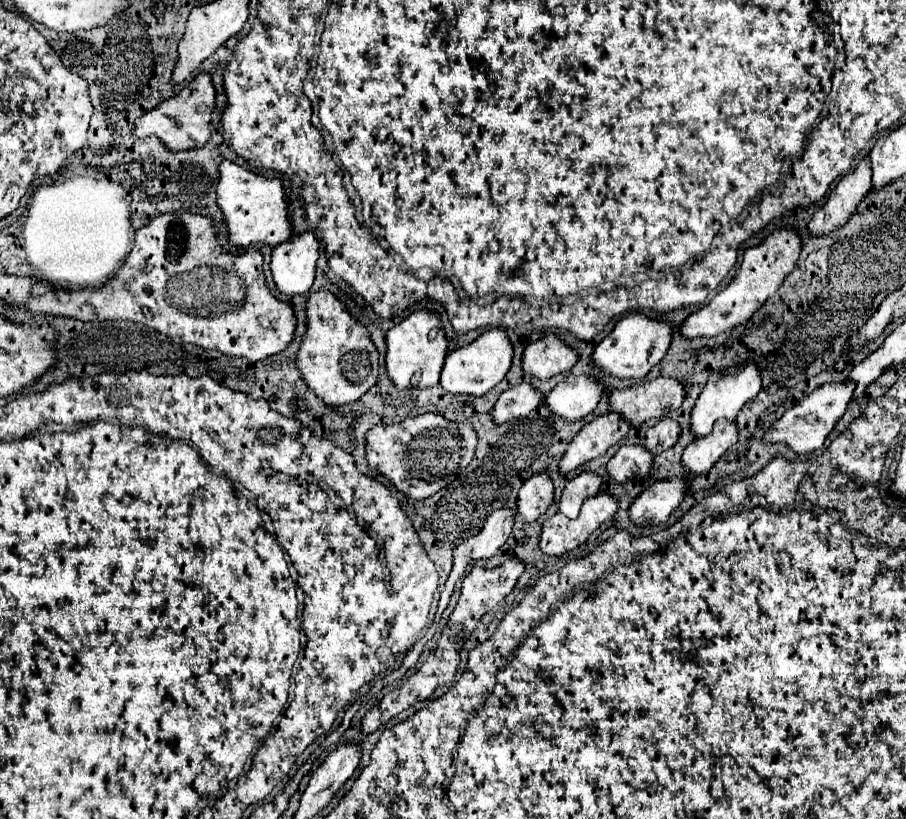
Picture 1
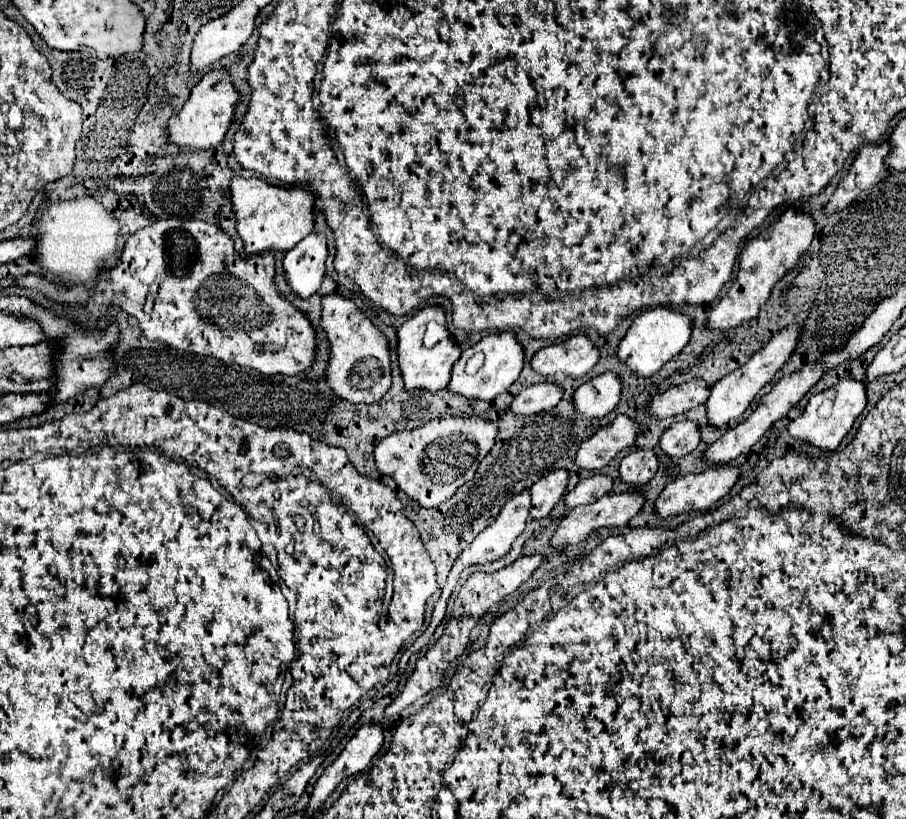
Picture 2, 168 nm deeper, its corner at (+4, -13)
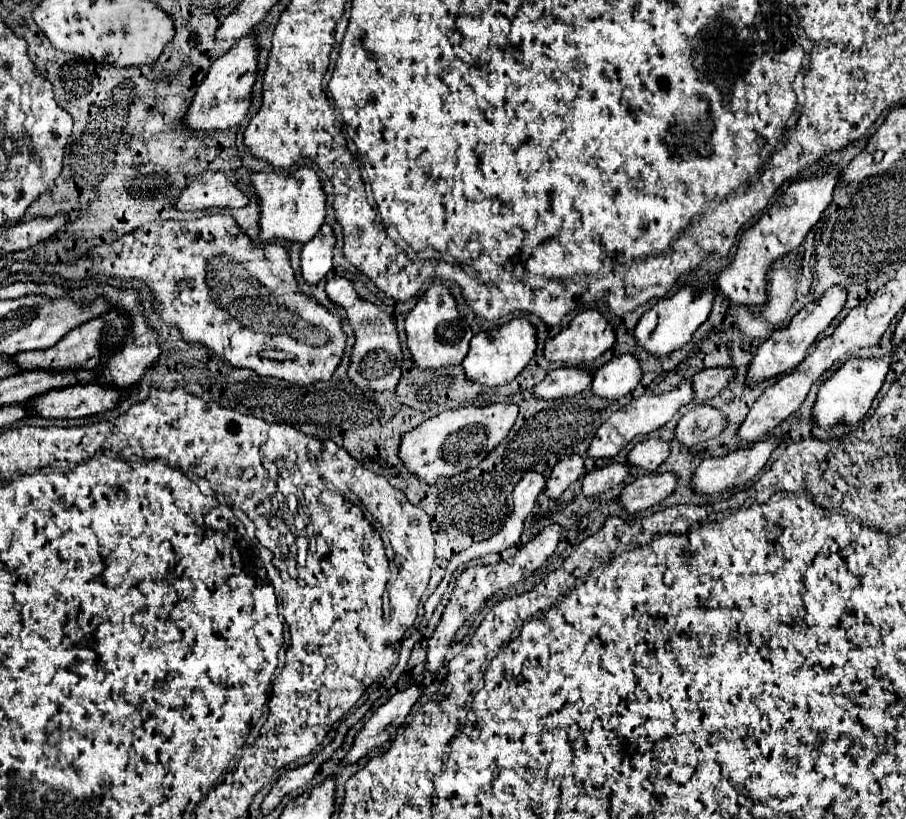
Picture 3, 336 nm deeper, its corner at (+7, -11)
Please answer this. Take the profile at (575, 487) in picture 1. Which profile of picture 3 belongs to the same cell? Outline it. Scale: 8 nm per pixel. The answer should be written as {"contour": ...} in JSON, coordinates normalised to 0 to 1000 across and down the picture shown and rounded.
{"contour":[[[672,565],[663,573],[657,573],[643,582],[643,604],[661,604],[674,595],[681,595],[690,582],[694,580],[694,568],[692,565]]]}

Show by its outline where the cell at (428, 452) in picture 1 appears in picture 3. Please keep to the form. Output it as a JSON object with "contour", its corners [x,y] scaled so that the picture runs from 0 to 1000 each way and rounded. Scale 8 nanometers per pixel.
{"contour":[[[546,492],[540,497],[511,497],[511,499],[489,502],[489,504],[480,507],[478,512],[467,514],[462,521],[449,526],[443,534],[440,560],[447,565],[451,578],[458,580],[465,590],[480,592],[487,585],[502,582],[507,578],[507,573],[509,573],[509,578],[513,578],[513,575],[526,570],[544,551],[544,546],[549,546],[560,534],[568,512],[571,512],[571,495],[555,495],[555,492]]]}

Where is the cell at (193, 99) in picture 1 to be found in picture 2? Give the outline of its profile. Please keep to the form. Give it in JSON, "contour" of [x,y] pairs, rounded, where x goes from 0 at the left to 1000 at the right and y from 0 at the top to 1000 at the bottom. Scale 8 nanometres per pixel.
{"contour":[[[236,84],[227,89],[221,101],[212,109],[210,121],[201,131],[201,136],[188,145],[188,172],[199,182],[232,182],[245,175],[247,165],[252,162],[258,148],[258,133],[265,126],[265,114],[256,104],[256,94],[252,84]]]}

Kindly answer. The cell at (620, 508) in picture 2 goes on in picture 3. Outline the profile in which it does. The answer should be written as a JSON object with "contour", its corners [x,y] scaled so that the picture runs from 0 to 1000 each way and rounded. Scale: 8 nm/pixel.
{"contour":[[[743,578],[710,580],[710,582],[701,585],[699,590],[690,592],[688,600],[683,602],[681,612],[694,629],[701,629],[714,619],[721,619],[736,604],[741,604],[743,595],[745,595]]]}

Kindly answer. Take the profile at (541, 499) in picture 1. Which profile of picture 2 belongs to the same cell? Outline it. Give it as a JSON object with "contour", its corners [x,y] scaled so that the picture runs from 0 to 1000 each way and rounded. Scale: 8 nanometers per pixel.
{"contour":[[[614,573],[607,580],[598,582],[594,590],[585,595],[587,602],[587,619],[585,619],[585,634],[598,634],[603,631],[609,619],[620,609],[627,592],[627,575]]]}

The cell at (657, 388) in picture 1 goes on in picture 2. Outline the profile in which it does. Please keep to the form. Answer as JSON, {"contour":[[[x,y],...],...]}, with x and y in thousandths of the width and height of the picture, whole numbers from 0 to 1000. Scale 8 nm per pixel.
{"contour":[[[764,463],[759,468],[740,473],[731,482],[720,485],[720,490],[715,495],[715,504],[722,507],[724,512],[735,512],[735,509],[757,504],[764,497],[775,495],[779,490],[781,475],[784,475],[784,470],[775,463]]]}

